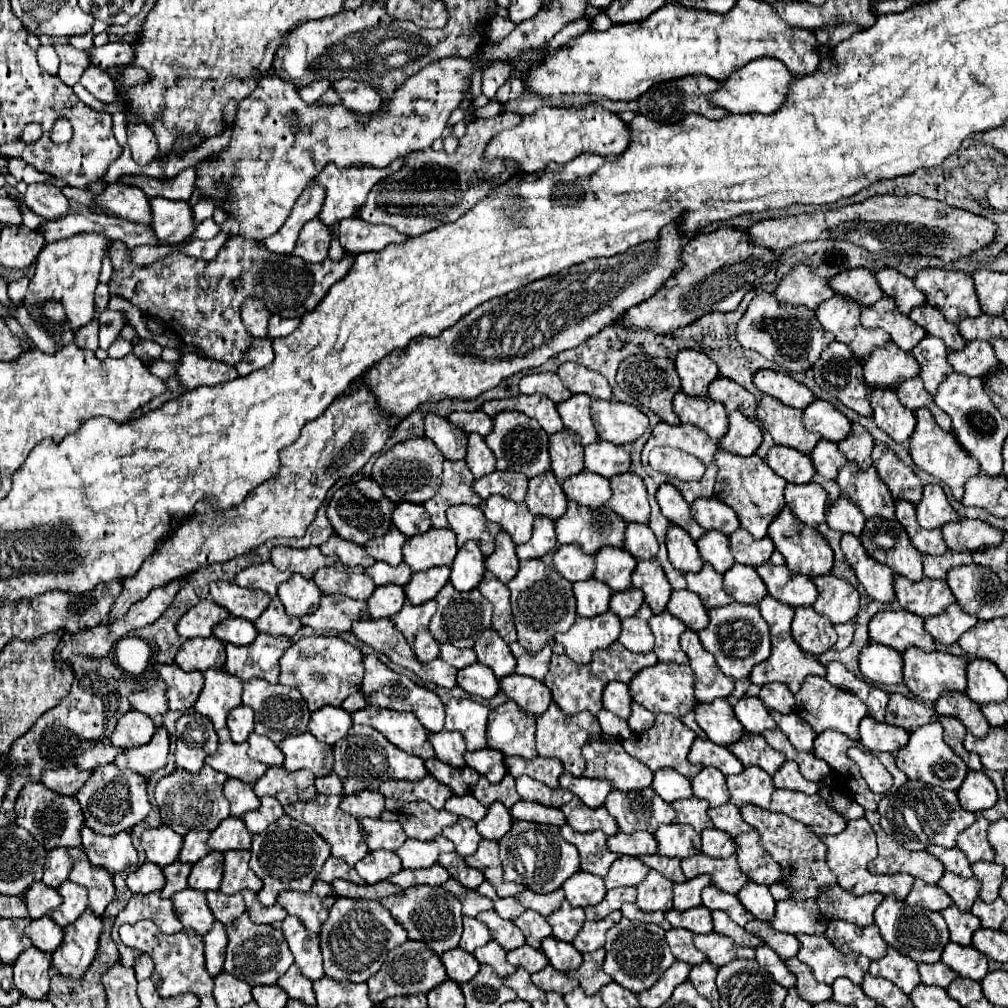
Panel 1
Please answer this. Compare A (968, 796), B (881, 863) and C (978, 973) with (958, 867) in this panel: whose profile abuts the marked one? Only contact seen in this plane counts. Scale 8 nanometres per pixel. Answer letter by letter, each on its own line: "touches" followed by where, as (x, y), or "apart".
A: apart
B: touches (936, 859)
C: apart

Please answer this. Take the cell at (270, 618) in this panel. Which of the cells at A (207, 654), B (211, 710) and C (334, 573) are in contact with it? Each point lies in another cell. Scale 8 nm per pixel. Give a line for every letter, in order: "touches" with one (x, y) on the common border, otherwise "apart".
A: apart
B: apart
C: apart

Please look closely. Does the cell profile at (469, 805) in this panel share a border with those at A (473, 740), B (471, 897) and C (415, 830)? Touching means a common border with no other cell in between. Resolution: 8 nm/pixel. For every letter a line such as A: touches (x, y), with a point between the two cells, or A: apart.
A: apart
B: apart
C: touches (450, 812)

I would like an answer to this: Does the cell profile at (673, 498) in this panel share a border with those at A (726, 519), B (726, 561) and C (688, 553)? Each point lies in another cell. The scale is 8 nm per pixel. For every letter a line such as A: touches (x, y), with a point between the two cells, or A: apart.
A: touches (695, 519)
B: touches (700, 536)
C: touches (684, 531)

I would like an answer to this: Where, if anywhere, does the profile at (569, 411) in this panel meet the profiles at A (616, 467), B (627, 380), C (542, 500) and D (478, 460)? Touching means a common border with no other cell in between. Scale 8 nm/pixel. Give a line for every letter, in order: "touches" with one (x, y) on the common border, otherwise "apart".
A: touches (591, 443)
B: apart
C: apart
D: apart

